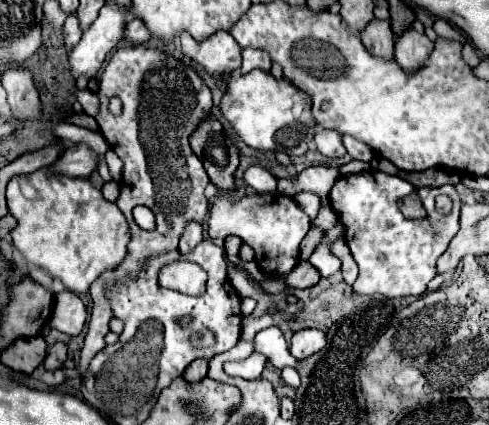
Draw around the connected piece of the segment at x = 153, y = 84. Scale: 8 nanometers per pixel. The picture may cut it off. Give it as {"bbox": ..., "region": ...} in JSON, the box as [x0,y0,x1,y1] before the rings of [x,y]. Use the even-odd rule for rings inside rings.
{"bbox":[79,46,213,370],"region":[[[125,46],[111,56],[101,76],[97,96],[101,100],[101,110],[97,114],[101,134],[123,160],[124,186],[120,189],[116,205],[131,226],[131,242],[123,264],[111,272],[105,272],[91,286],[93,308],[85,346],[79,358],[79,370],[87,370],[91,358],[107,346],[105,334],[109,332],[109,322],[113,320],[107,300],[109,288],[117,282],[135,278],[143,270],[149,256],[177,250],[185,226],[189,222],[201,224],[209,214],[209,200],[203,194],[205,186],[209,184],[209,176],[189,146],[189,136],[203,120],[207,120],[213,106],[211,90],[199,78],[199,74],[157,48]],[[113,96],[117,96],[123,104],[121,116],[113,116],[109,112],[109,100]],[[139,204],[147,206],[157,216],[157,228],[153,232],[133,226],[132,209]]]}

